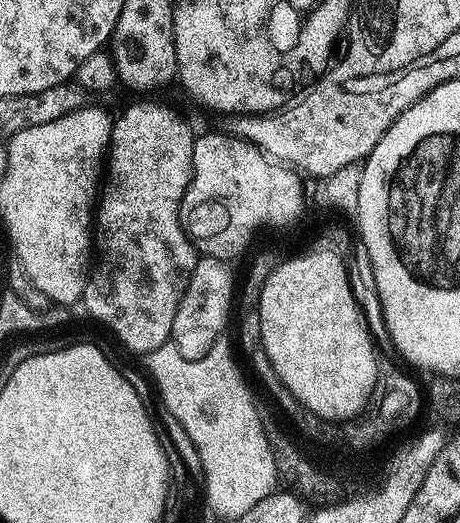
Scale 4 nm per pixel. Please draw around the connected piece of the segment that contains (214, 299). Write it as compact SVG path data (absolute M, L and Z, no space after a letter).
M202 256L197 262L195 271L183 291L183 299L175 311L172 344L176 345L183 359L203 359L207 351L222 336L225 324L229 321L229 312L235 309L235 285L230 266L214 257Z

